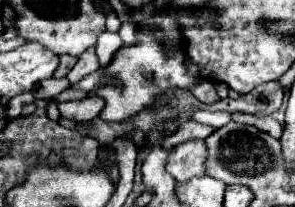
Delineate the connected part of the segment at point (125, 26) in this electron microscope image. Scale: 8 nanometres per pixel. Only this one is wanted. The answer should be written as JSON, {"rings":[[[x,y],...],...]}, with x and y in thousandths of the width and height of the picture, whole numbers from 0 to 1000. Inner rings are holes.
{"rings":[[[414,106],[400,164],[414,184],[424,222],[447,222],[468,203],[468,188],[458,174],[458,150],[458,121],[434,106]]]}

